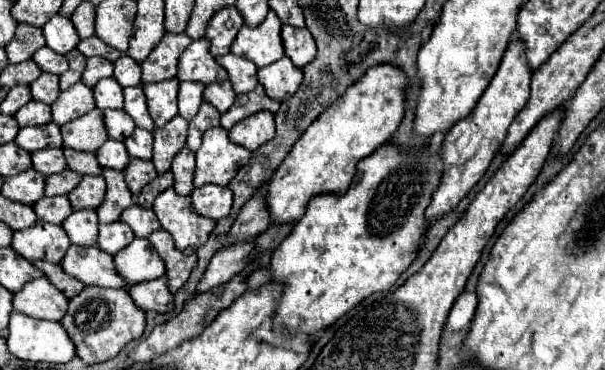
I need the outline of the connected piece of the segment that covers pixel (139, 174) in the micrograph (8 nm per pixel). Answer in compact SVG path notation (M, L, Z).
M131 159L123 173L125 173L127 185L129 185L133 195L137 195L147 183L151 183L157 177L153 163L151 161L143 161L143 159Z

